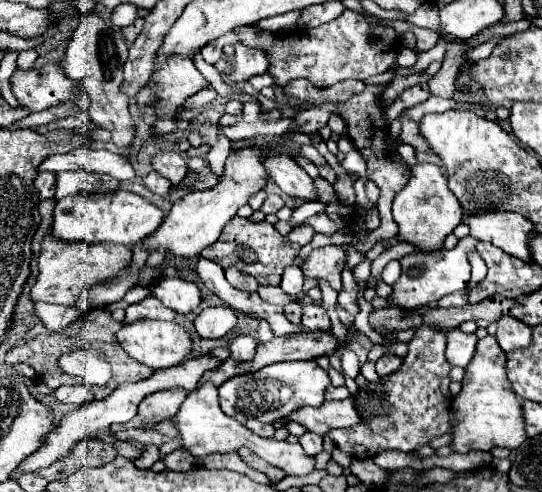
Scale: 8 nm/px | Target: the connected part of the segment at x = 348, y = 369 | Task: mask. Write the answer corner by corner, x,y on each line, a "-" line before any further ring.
348,344
340,345
336,351
341,356
342,370
344,375
355,379
360,374
361,364
356,353
350,349

